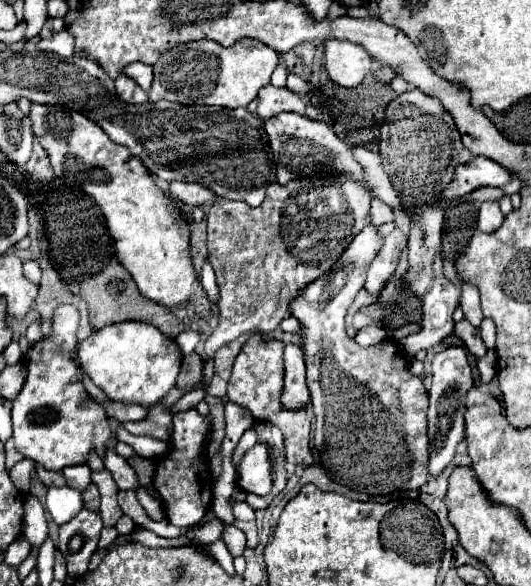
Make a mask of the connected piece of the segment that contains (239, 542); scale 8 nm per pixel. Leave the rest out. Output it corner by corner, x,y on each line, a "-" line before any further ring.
225,525
223,541
225,541
225,545
227,545
227,549
233,557
243,555
243,551
245,551
245,533
241,529
237,529
235,525

